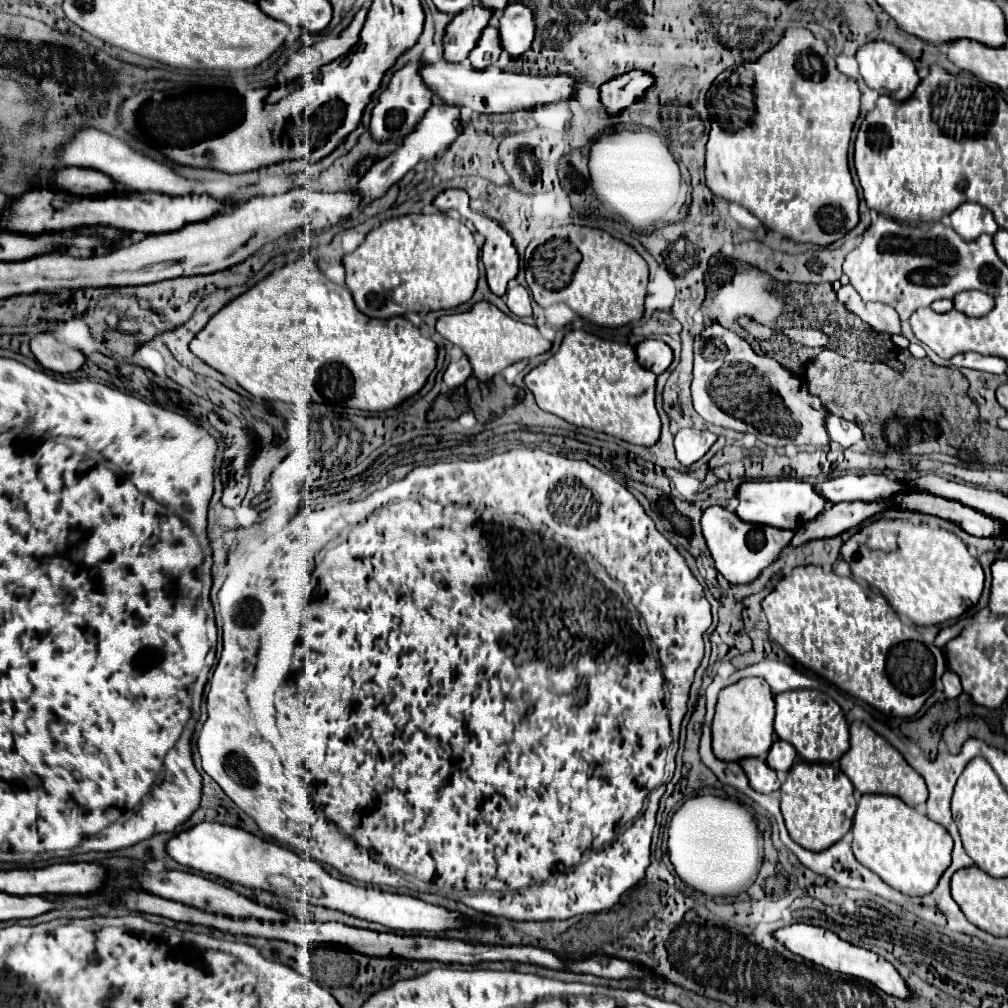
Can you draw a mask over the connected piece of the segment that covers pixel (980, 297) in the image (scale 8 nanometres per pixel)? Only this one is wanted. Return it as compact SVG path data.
M966 290L954 296L954 308L966 316L984 316L992 306L992 296L978 290Z

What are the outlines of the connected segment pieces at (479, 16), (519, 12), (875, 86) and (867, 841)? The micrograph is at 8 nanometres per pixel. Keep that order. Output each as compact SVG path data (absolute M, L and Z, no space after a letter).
M470 6L452 18L446 26L442 44L446 62L462 62L476 46L480 32L486 28L492 12L482 6Z
M520 2L508 4L508 8L500 16L500 44L512 58L526 52L534 38L532 12Z
M868 42L858 48L856 60L866 86L894 100L910 98L920 82L912 60L894 44Z
M862 794L852 826L852 852L888 886L906 896L930 894L950 866L952 836L926 814L888 794Z

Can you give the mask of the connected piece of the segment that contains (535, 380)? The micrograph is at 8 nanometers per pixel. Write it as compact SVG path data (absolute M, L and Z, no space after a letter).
M586 330L564 334L560 350L524 376L536 404L562 420L610 434L630 444L654 446L660 438L660 418L654 406L656 376L636 362L634 346L606 340Z

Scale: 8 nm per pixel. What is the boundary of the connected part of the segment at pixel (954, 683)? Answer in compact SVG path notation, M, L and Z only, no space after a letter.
M946 670L944 676L942 676L942 682L944 682L944 696L946 696L946 698L956 698L956 696L962 694L960 678L958 678L954 672Z

